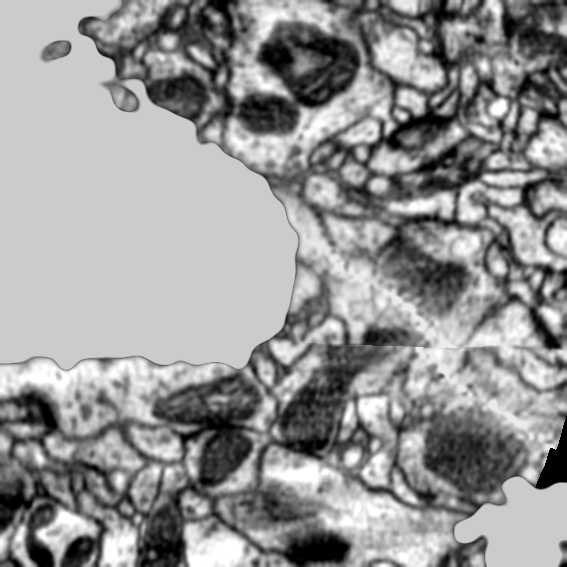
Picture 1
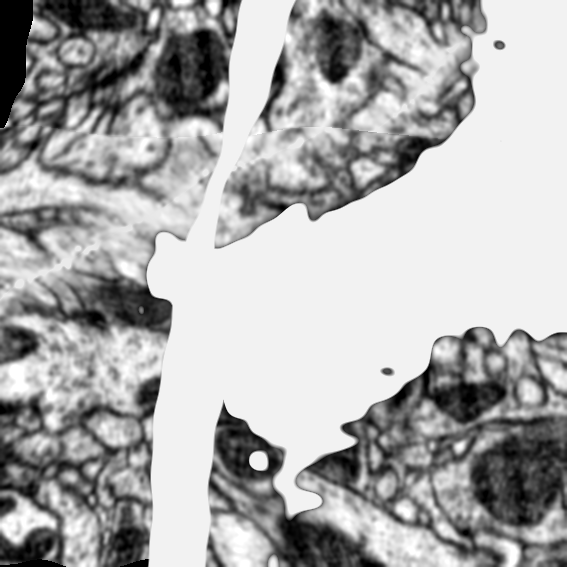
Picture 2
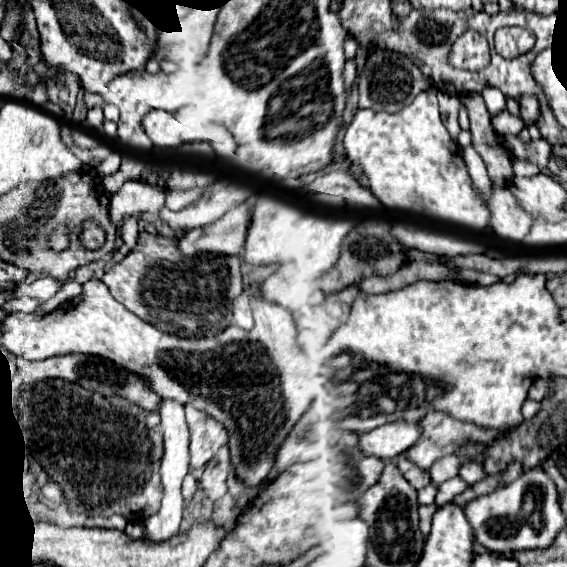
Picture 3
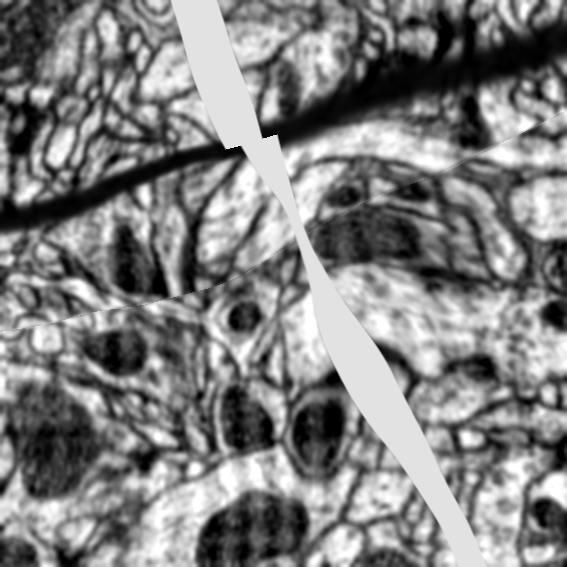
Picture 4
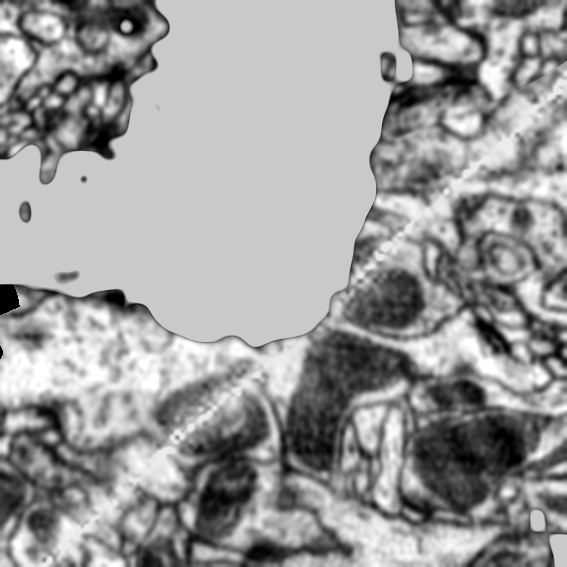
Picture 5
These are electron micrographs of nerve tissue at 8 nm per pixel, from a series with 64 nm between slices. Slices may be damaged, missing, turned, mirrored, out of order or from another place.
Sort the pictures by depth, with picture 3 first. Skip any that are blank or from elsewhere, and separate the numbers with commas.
3, 5, 1, 2, 4

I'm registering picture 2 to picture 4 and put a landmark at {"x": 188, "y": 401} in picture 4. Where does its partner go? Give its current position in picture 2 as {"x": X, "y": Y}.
{"x": 386, "y": 441}

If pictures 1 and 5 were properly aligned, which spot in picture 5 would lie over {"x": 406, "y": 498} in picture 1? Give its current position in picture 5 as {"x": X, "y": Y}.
{"x": 412, "y": 516}

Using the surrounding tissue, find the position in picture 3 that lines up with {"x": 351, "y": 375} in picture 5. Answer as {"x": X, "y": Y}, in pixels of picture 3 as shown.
{"x": 231, "y": 388}

